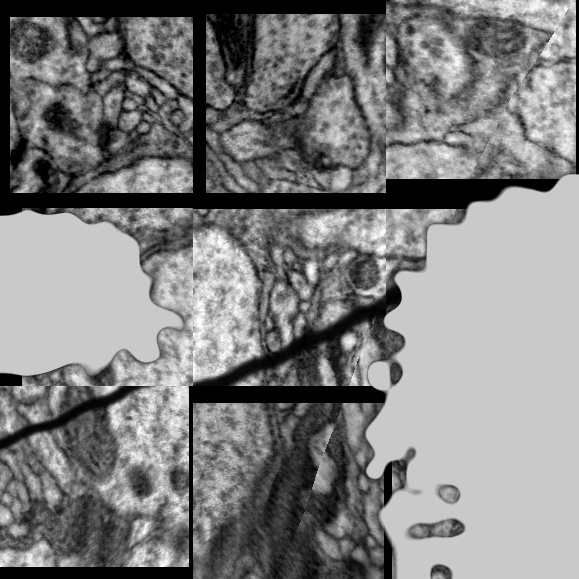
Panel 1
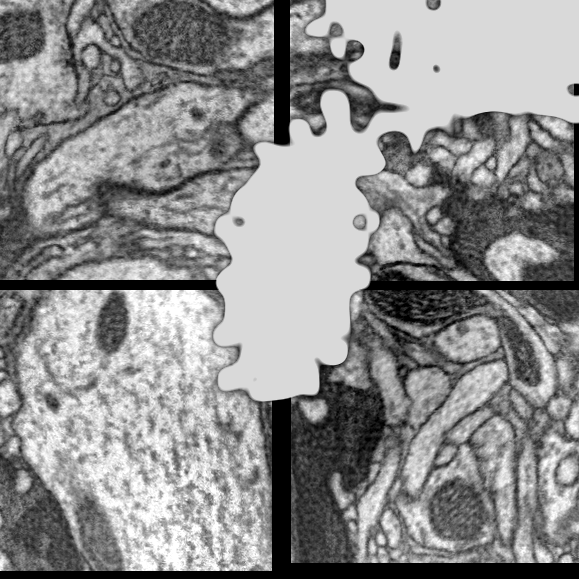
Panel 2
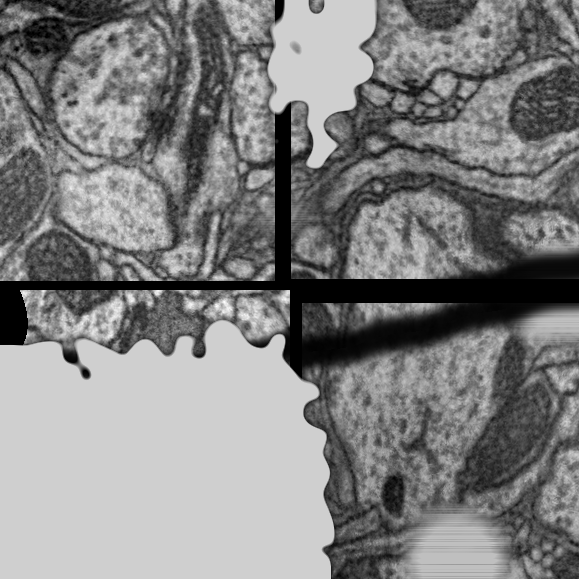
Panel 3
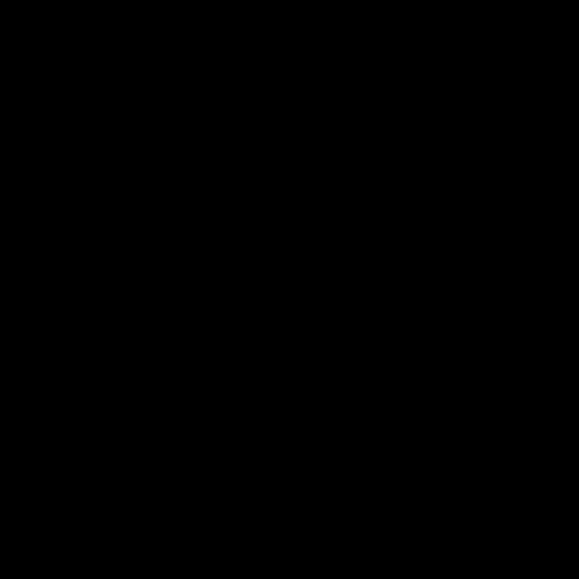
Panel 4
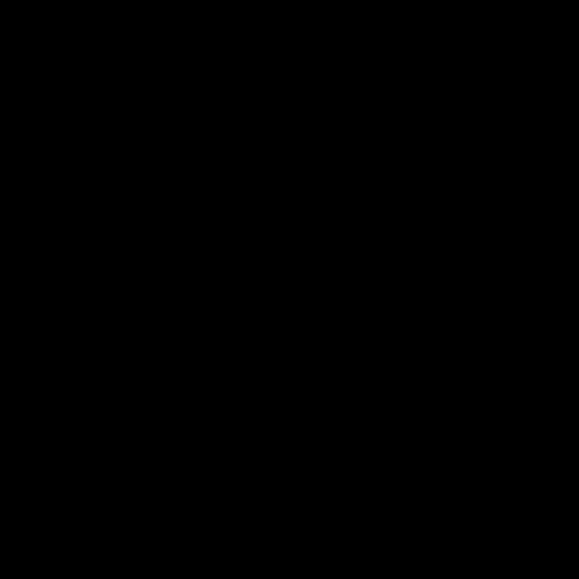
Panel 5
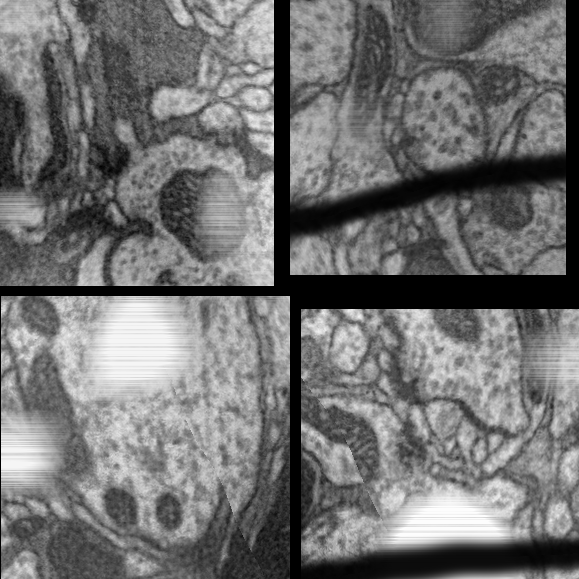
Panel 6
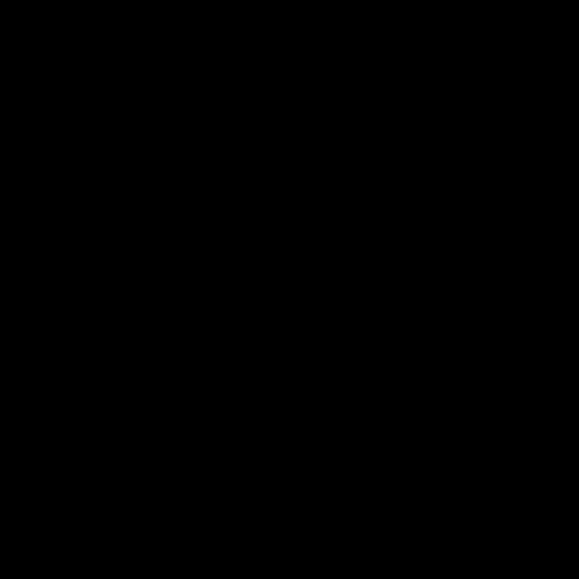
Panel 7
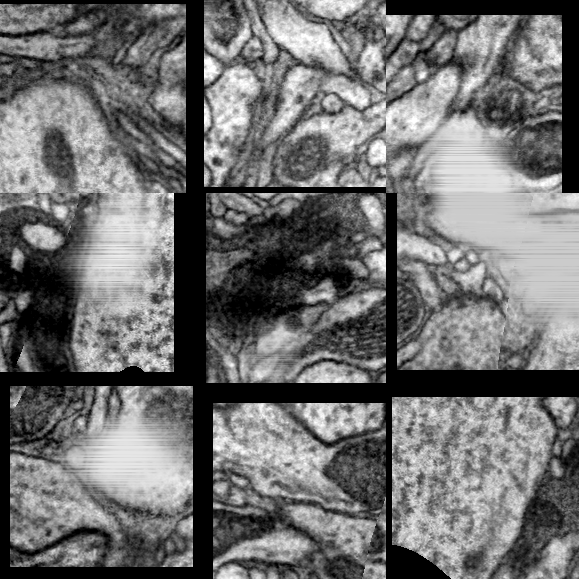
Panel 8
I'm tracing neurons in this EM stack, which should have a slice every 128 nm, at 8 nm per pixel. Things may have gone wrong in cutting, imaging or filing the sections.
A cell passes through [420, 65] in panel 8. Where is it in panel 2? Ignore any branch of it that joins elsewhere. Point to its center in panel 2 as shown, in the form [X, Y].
[506, 156]

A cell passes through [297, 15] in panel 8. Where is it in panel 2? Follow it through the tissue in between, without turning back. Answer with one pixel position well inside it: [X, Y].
[473, 391]

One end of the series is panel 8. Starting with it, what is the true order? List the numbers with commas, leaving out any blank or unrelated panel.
8, 2, 1, 6, 3

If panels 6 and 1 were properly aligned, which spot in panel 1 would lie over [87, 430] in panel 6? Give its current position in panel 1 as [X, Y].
[110, 411]

